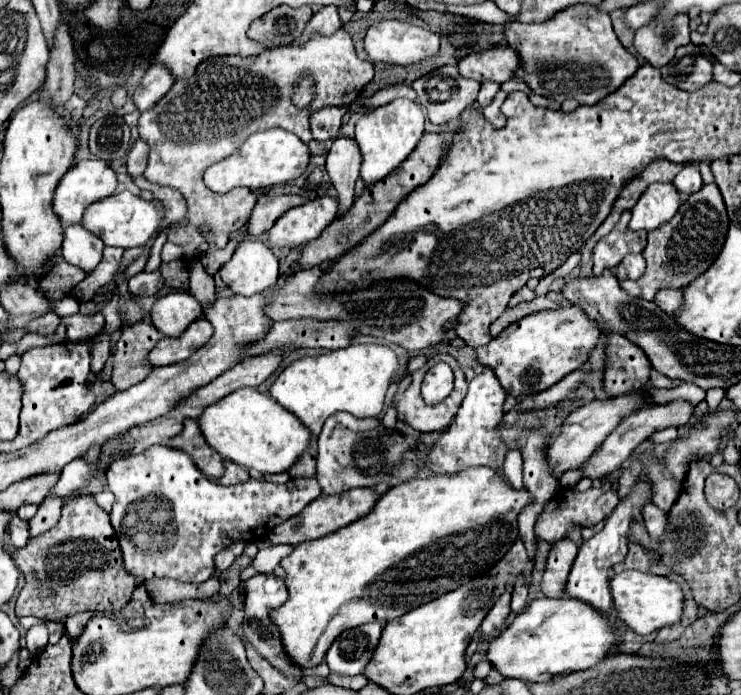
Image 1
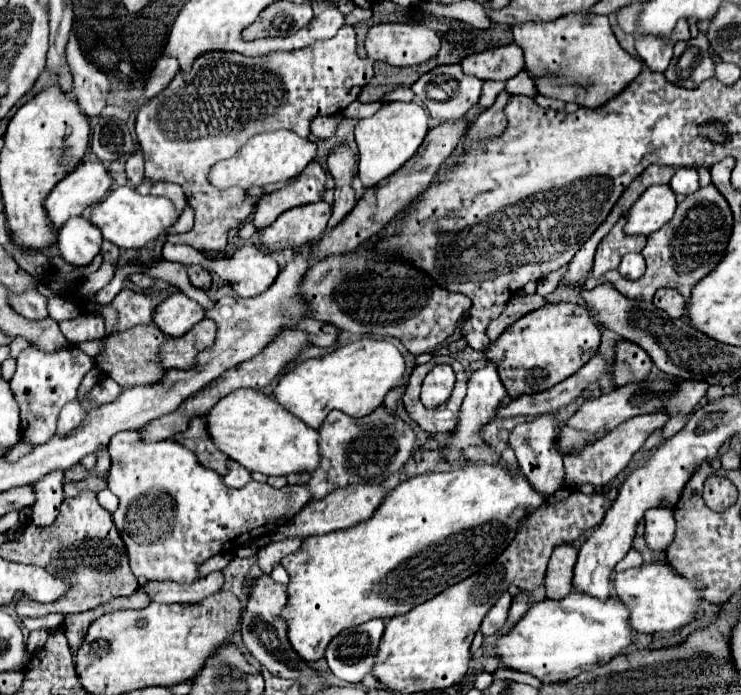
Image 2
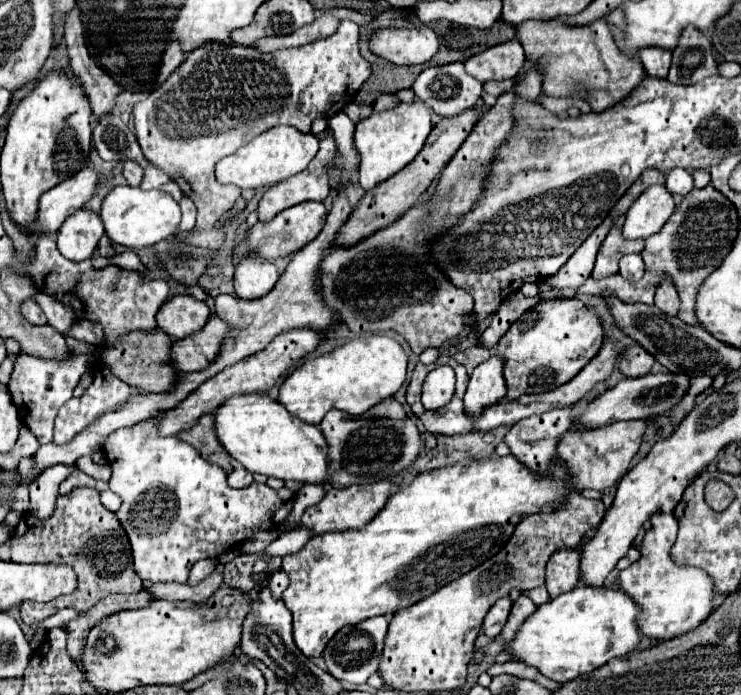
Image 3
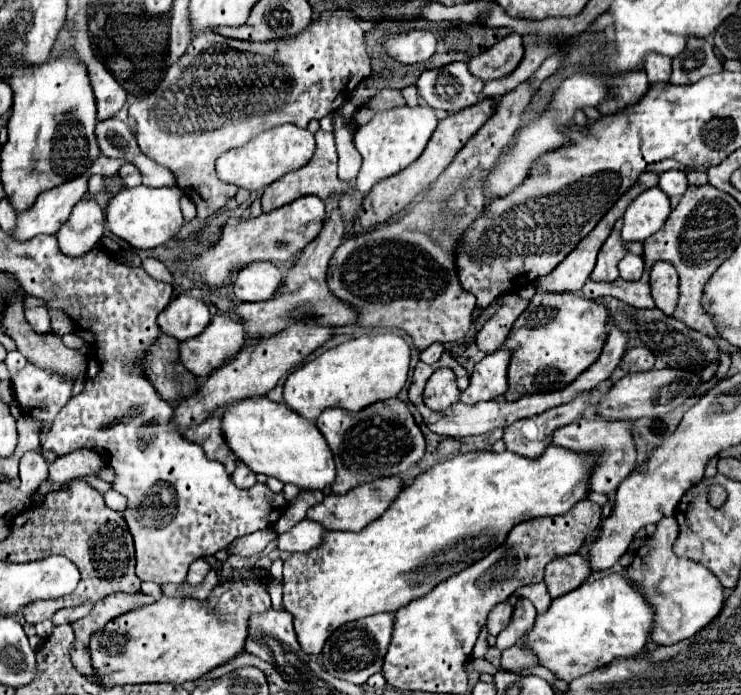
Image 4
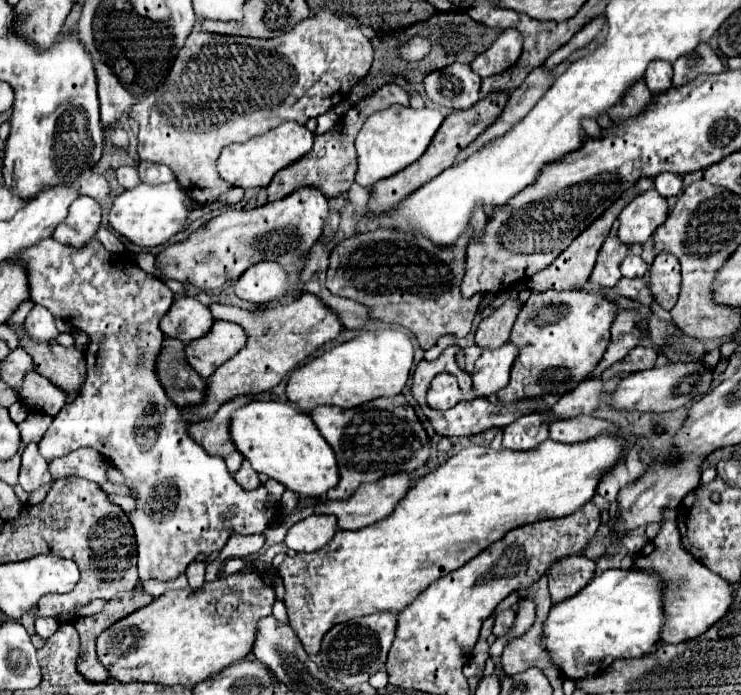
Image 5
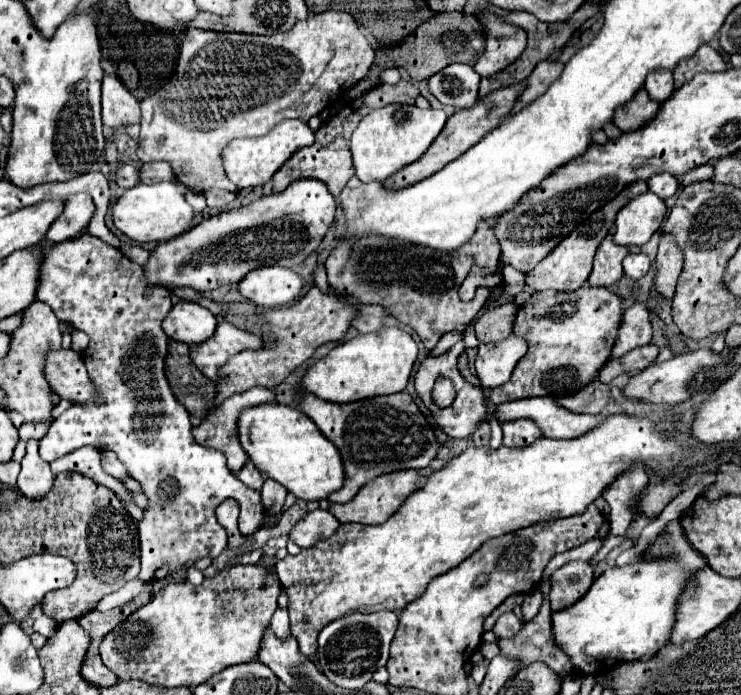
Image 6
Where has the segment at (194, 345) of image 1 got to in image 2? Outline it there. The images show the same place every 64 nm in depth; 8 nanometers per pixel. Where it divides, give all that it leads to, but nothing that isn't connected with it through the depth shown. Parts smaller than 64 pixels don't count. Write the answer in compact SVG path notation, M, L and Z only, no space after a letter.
M208 318L200 320L192 330L188 330L180 338L166 338L160 346L158 358L164 368L180 368L186 370L194 364L194 358L200 350L212 346L216 338L216 324Z

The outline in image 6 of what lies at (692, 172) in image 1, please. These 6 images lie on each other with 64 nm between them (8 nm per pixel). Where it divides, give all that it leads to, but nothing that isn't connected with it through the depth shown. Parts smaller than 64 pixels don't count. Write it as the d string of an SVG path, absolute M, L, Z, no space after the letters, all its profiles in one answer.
M656 174L656 176L652 176L648 180L648 190L654 192L654 194L658 194L662 200L674 196L676 190L678 190L678 186L680 186L680 182L672 174Z

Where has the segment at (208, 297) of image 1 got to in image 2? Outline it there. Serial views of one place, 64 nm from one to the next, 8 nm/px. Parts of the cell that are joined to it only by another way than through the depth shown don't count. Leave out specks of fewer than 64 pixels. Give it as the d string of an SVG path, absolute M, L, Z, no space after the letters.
M198 264L188 266L188 276L190 276L190 282L194 288L198 288L198 290L212 288L212 274L206 268L202 268Z

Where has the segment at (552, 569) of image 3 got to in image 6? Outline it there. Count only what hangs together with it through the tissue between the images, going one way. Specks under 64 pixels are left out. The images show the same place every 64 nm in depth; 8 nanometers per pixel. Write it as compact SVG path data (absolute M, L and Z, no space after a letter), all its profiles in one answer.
M568 562L550 576L550 604L552 610L572 606L584 590L594 582L594 568L590 562Z

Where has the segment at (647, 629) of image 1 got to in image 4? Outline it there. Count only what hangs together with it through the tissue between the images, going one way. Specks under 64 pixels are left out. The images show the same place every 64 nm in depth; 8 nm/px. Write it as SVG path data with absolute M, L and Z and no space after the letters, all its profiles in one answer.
M662 518L656 522L656 532L648 536L638 548L634 562L626 568L630 584L640 588L642 596L652 604L654 624L650 638L656 644L672 644L694 636L704 624L708 624L720 612L724 604L724 588L708 568L686 558L678 558L672 552L672 544L678 536L678 522L674 518Z

